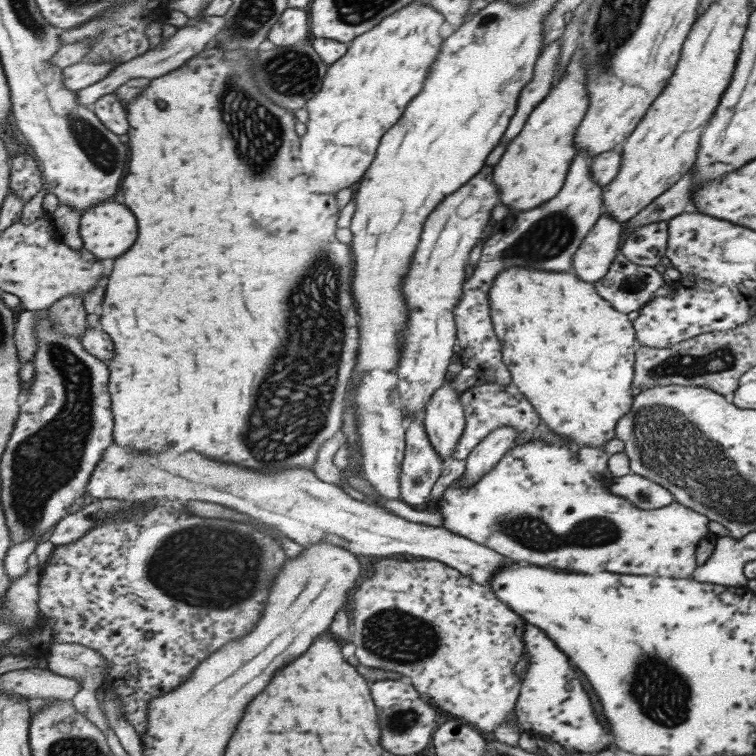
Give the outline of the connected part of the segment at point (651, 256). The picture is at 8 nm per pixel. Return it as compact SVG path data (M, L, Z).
M667 221L651 222L629 234L621 252L635 264L653 267L665 254Z

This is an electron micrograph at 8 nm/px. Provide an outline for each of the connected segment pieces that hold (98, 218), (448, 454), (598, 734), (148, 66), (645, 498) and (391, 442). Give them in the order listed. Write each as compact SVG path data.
M105 202L97 204L96 207L85 211L80 220L80 236L84 241L85 250L88 255L95 255L99 260L107 258L119 258L125 252L131 250L135 240L139 238L139 228L137 228L137 218L135 214L117 202Z
M446 383L433 395L423 418L433 448L445 462L450 462L468 420L461 394Z
M537 626L525 630L525 645L529 664L522 673L522 688L517 702L518 722L533 736L549 736L571 752L601 752L611 746L613 736L607 734L593 710L593 702L583 688L583 682L575 670L571 670L569 658L555 646L555 642Z
M207 16L200 19L195 25L187 25L186 27L180 27L175 35L169 37L167 41L160 42L154 49L147 51L141 56L135 57L130 61L124 62L121 65L117 65L107 77L103 80L78 90L81 105L87 106L87 108L93 108L96 103L103 97L107 97L110 94L115 93L115 90L119 86L123 86L127 80L131 78L146 78L156 79L160 76L165 76L177 68L181 68L183 64L187 64L191 58L195 57L198 52L201 52L203 48L209 48L211 42L217 37L217 33L223 29L223 25L227 22L225 16Z
M633 472L624 477L613 477L612 492L645 510L667 507L675 500L664 486Z
M373 370L361 381L356 391L357 423L360 424L361 452L363 477L372 485L381 498L385 500L398 500L401 496L401 474L404 466L404 458L407 447L406 413L400 398L392 398L392 392L399 388L399 376L397 373L383 370Z

